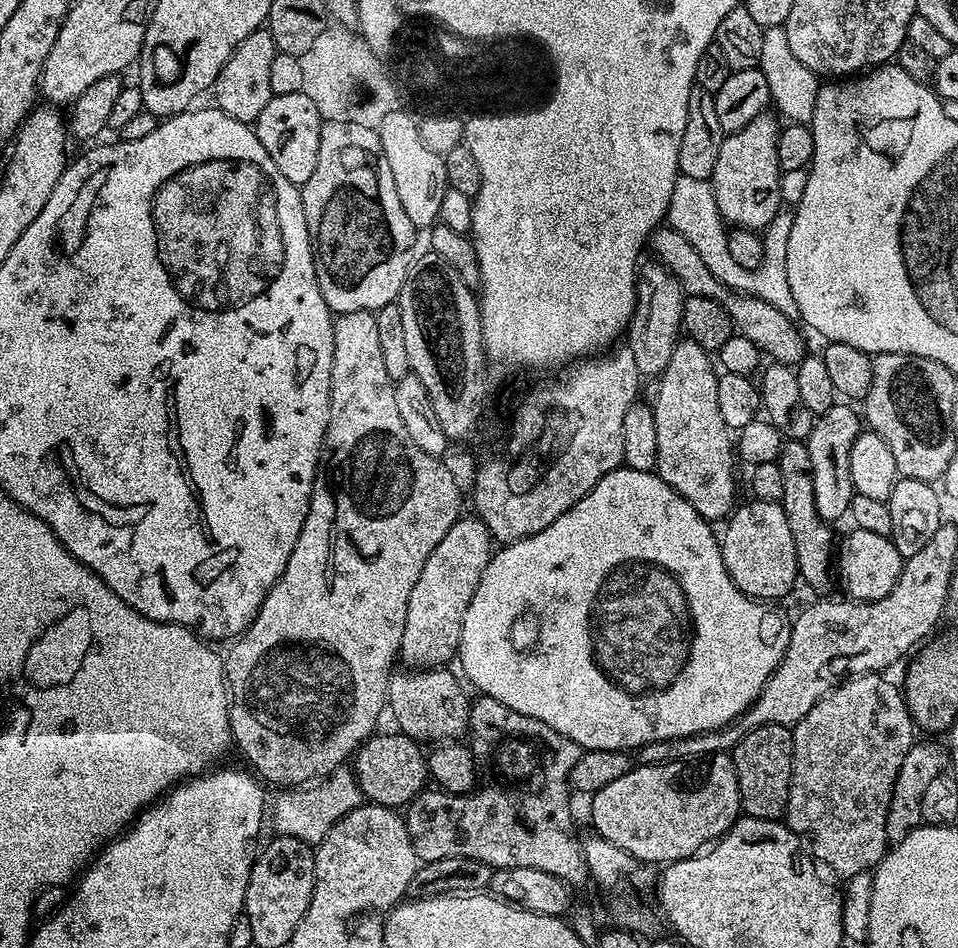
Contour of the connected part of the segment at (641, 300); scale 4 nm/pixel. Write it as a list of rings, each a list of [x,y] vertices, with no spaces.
[[[659,262],[641,271],[636,286],[636,308],[626,329],[626,347],[634,354],[634,366],[641,377],[658,378],[670,366],[670,354],[682,339],[682,310],[686,299],[679,282]]]

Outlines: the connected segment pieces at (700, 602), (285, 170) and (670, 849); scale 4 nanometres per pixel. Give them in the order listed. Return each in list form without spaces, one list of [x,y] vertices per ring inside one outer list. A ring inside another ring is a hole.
[[[627,466],[614,469],[613,472],[606,474],[598,481],[594,490],[590,490],[590,494],[586,494],[586,498],[582,498],[574,507],[566,510],[566,514],[562,514],[562,518],[558,518],[558,522],[550,522],[550,526],[546,526],[546,530],[542,530],[530,538],[522,538],[513,544],[505,544],[499,550],[493,551],[492,561],[486,566],[486,570],[478,582],[478,590],[474,590],[474,598],[470,598],[470,606],[466,610],[466,618],[462,622],[458,661],[460,660],[461,669],[459,668],[459,671],[462,673],[463,679],[469,685],[472,683],[477,688],[475,691],[479,695],[494,698],[498,702],[502,702],[502,706],[510,706],[510,710],[518,710],[518,714],[526,714],[526,718],[538,718],[538,722],[546,722],[546,726],[550,726],[550,730],[558,730],[558,734],[570,738],[570,742],[574,742],[581,750],[590,752],[594,750],[614,750],[615,752],[635,750],[650,742],[713,732],[726,726],[732,720],[737,720],[755,702],[758,694],[762,694],[766,682],[774,675],[776,667],[782,662],[782,658],[786,654],[786,646],[790,642],[792,620],[782,609],[776,608],[780,606],[767,600],[752,599],[731,580],[730,574],[727,573],[726,563],[723,561],[721,541],[718,539],[717,533],[716,536],[712,533],[712,528],[713,525],[704,520],[702,514],[698,514],[698,510],[694,510],[694,506],[690,506],[690,502],[686,502],[686,498],[682,498],[670,485],[662,482],[662,478],[656,475],[655,471],[643,472]]]
[[[304,92],[272,96],[266,102],[262,114],[254,121],[254,131],[258,142],[266,146],[266,154],[282,170],[282,178],[291,184],[302,186],[314,174],[314,166],[318,166],[318,146],[320,145],[320,126],[322,119],[318,107]]]
[[[728,754],[679,760],[669,764],[640,764],[622,774],[622,778],[610,782],[610,786],[602,786],[602,790],[591,793],[590,800],[595,835],[626,850],[633,861],[645,860],[648,864],[659,866],[697,855],[705,846],[719,840],[742,812],[736,767]]]

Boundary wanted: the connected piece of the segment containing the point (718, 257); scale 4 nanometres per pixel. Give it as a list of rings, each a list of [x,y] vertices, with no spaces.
[[[677,175],[674,194],[670,194],[666,220],[671,228],[678,230],[678,234],[682,234],[682,238],[686,238],[686,242],[690,242],[690,246],[694,246],[694,250],[698,250],[702,262],[706,262],[710,274],[714,274],[714,278],[718,278],[720,284],[725,284],[732,291],[745,296],[757,296],[759,300],[770,302],[783,312],[789,314],[796,312],[796,303],[790,294],[790,282],[786,278],[786,243],[789,241],[792,225],[789,213],[781,212],[763,229],[761,235],[763,260],[759,268],[755,270],[746,266],[738,266],[738,262],[730,258],[726,226],[716,208],[714,190],[709,181]]]

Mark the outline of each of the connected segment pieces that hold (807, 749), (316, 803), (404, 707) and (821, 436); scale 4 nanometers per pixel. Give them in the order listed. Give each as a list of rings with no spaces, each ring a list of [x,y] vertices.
[[[867,672],[865,676],[854,676],[839,684],[824,696],[813,708],[810,714],[806,714],[792,728],[792,785],[788,791],[788,807],[786,809],[786,823],[797,836],[812,843],[811,855],[817,861],[821,860],[832,872],[837,872],[840,876],[860,876],[864,871],[875,869],[880,863],[884,853],[890,846],[887,836],[886,820],[887,811],[890,810],[891,796],[894,794],[895,779],[902,767],[902,762],[906,759],[906,754],[913,746],[914,725],[912,716],[908,712],[908,707],[904,701],[903,691],[896,688],[887,680],[887,675]]]
[[[341,766],[330,776],[323,777],[311,786],[292,786],[270,804],[270,824],[282,836],[293,836],[313,846],[326,838],[328,831],[346,814],[350,814],[362,803],[360,784],[347,767]]]
[[[447,667],[426,668],[423,670],[404,670],[408,672],[393,671],[388,680],[387,707],[392,708],[392,716],[396,719],[395,727],[405,736],[417,742],[432,740],[431,742],[456,742],[468,731],[468,709],[470,696],[464,693],[465,685],[455,671],[447,672]]]
[[[837,402],[830,410],[819,413],[812,421],[806,441],[814,478],[814,502],[820,517],[829,522],[837,522],[848,516],[848,507],[854,495],[850,478],[850,446],[854,446],[860,437],[862,416],[852,408],[855,407],[851,403]]]

